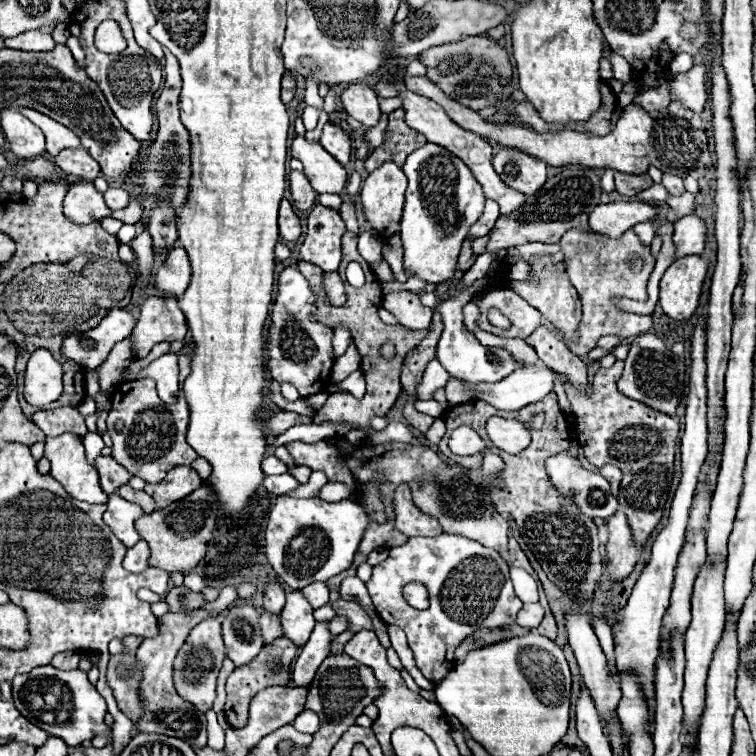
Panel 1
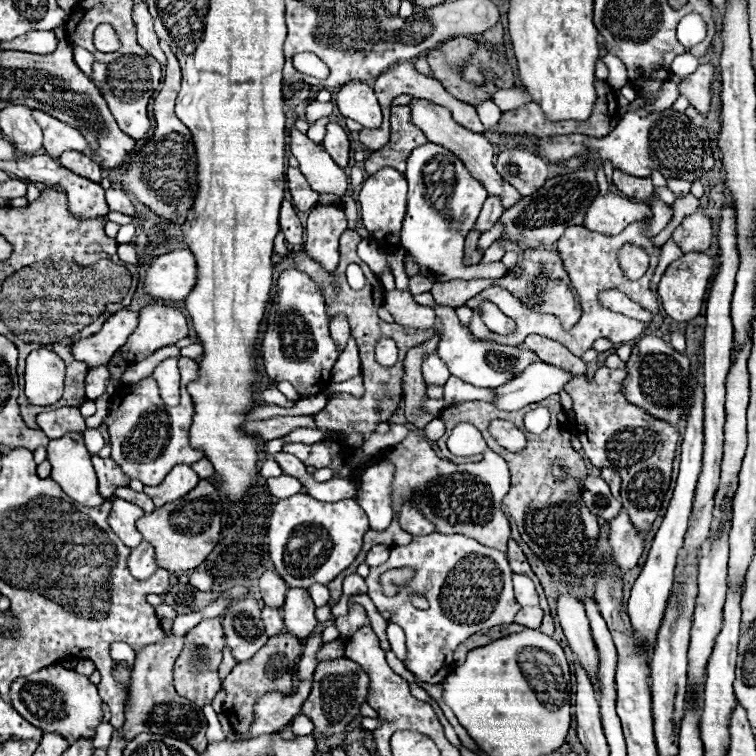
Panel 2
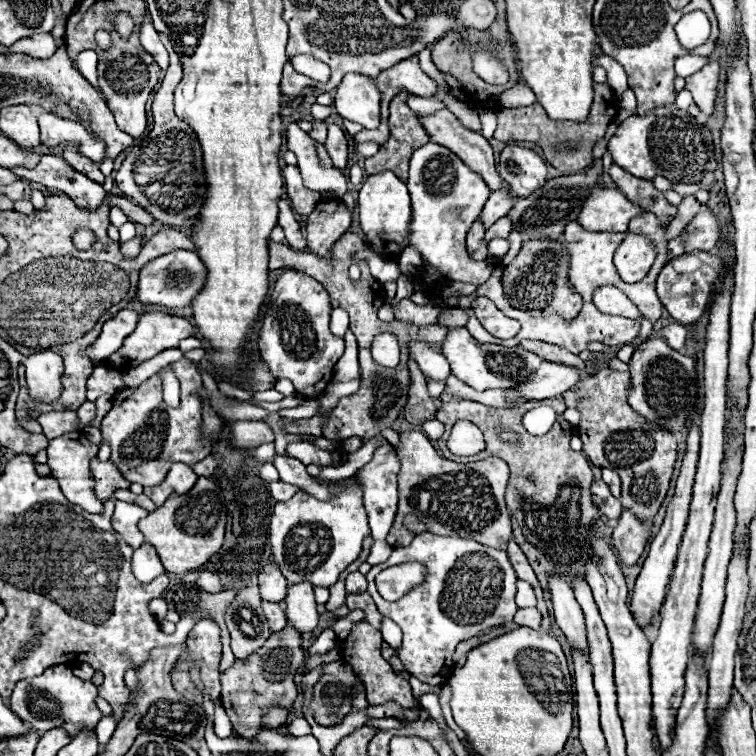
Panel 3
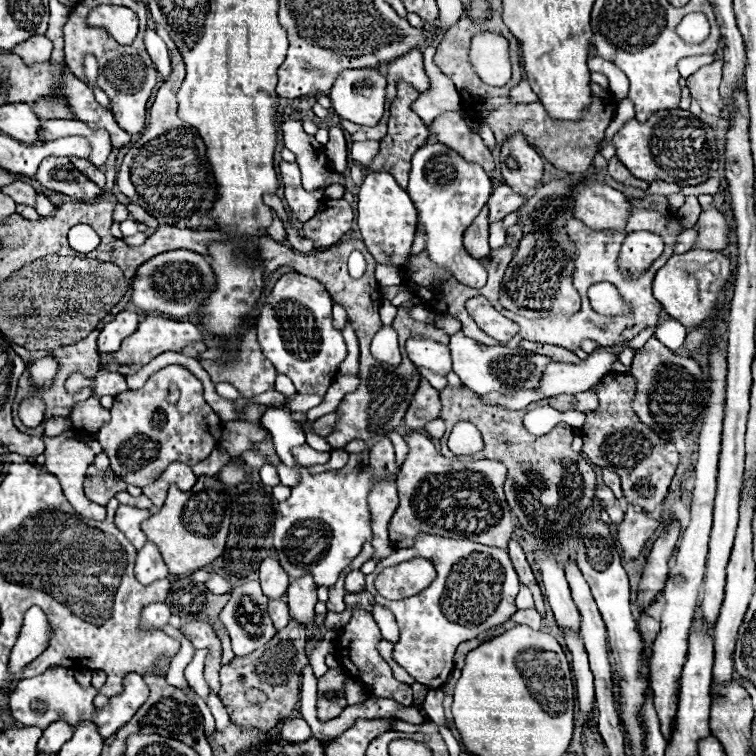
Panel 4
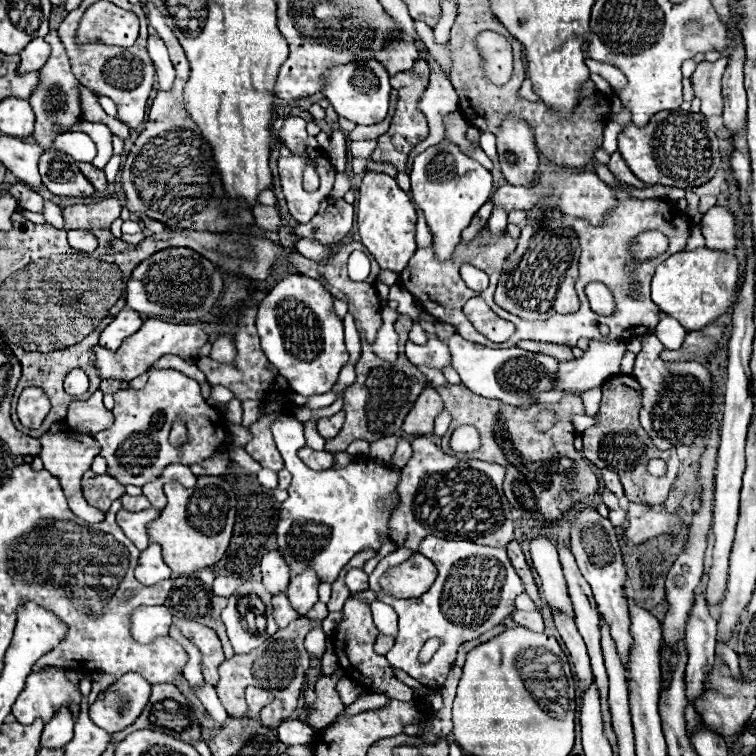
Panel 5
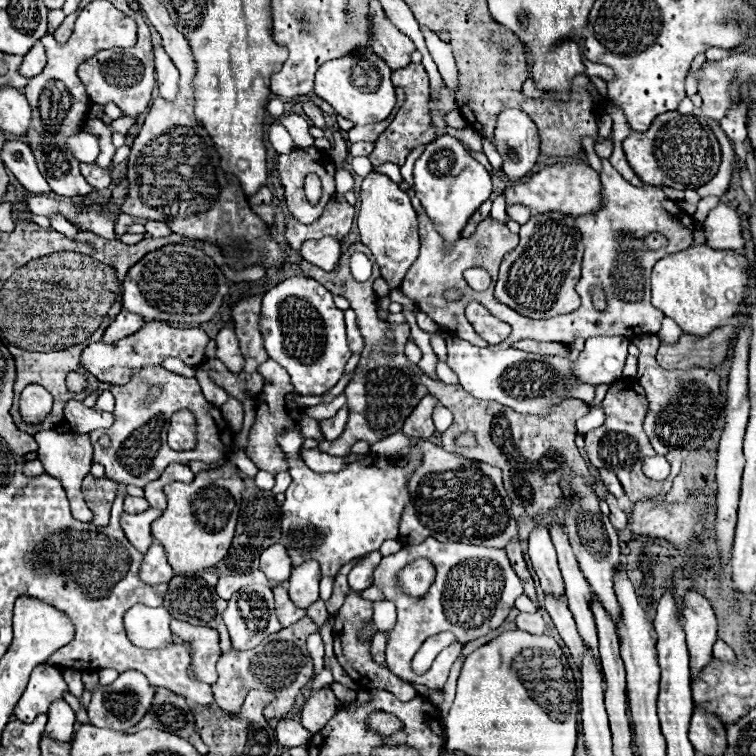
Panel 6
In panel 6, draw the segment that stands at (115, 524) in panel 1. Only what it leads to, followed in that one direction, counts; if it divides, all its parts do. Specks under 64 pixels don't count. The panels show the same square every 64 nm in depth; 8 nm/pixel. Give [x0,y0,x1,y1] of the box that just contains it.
[120,508,162,554]

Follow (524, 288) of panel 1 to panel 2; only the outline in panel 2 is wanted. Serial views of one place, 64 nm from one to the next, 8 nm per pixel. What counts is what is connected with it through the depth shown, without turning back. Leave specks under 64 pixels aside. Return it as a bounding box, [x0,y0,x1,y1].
[496,246,580,328]

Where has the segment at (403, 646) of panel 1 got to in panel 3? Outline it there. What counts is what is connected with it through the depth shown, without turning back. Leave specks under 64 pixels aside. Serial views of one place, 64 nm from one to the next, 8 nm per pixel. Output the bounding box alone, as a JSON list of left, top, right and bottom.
[382,618,402,650]

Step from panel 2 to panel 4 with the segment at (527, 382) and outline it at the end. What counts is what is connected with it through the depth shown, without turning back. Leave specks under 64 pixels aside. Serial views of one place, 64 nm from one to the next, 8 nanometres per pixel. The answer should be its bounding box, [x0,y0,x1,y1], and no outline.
[538,346,618,396]

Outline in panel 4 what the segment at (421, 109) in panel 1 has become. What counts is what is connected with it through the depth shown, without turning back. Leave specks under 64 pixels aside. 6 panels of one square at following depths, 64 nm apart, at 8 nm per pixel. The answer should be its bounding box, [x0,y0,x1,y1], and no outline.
[432,112,494,174]

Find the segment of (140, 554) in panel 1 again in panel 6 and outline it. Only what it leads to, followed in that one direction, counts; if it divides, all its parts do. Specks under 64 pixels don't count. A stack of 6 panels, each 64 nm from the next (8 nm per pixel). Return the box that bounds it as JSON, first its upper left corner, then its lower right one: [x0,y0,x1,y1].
[140,542,174,584]

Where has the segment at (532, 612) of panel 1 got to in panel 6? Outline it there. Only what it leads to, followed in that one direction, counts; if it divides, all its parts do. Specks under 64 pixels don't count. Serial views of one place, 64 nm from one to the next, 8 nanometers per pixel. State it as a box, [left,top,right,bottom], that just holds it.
[516,612,544,634]

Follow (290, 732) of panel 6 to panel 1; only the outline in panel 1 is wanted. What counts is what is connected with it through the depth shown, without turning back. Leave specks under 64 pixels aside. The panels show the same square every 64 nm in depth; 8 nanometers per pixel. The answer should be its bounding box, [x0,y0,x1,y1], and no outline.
[294,710,318,734]

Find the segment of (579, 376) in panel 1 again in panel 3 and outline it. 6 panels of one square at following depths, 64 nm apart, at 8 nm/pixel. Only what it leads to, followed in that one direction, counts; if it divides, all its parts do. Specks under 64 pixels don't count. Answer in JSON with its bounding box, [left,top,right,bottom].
[520,340,586,368]

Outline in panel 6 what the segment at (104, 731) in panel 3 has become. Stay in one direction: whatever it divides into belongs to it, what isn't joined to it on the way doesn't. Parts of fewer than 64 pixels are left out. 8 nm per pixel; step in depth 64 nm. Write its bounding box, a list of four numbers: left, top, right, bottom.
[82,670,156,732]

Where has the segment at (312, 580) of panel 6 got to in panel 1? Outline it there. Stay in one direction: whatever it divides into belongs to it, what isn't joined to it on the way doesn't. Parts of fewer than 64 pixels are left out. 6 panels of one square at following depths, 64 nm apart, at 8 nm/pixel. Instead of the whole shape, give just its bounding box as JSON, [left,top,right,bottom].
[280,590,316,646]

